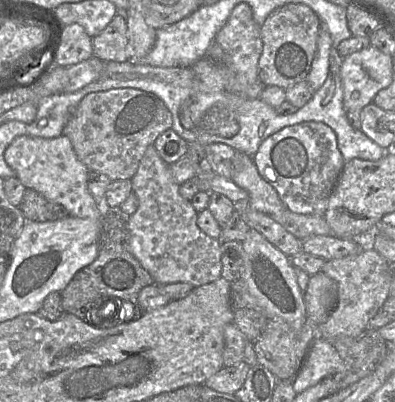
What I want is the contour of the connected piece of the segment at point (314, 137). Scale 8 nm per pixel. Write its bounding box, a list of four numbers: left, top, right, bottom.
[253,122,345,216]

